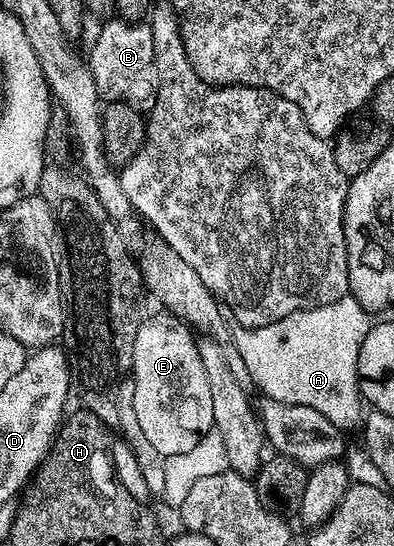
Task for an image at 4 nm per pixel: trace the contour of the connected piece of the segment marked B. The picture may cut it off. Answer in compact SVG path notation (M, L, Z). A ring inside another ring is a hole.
M111 19L99 33L99 38L91 45L91 57L89 64L93 83L97 83L97 91L104 102L120 101L129 103L134 109L140 111L150 111L155 106L155 92L159 89L157 79L157 67L155 66L155 56L153 55L153 35L150 24L132 23L122 19Z

